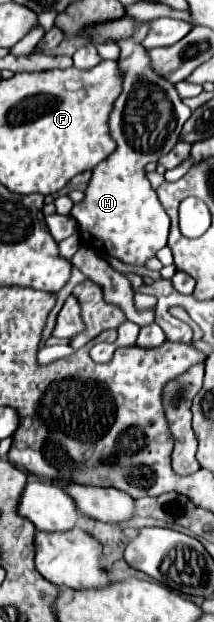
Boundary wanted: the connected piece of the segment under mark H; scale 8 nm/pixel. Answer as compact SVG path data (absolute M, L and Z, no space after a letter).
M140 22L132 36L116 42L120 46L118 68L122 72L122 94L114 102L108 118L116 150L94 166L82 202L74 204L70 212L80 226L82 246L104 250L108 256L140 266L166 246L170 230L170 218L152 190L144 166L172 150L180 138L182 124L190 118L190 108L182 102L176 88L150 66L148 50L142 46L146 34L148 22Z

